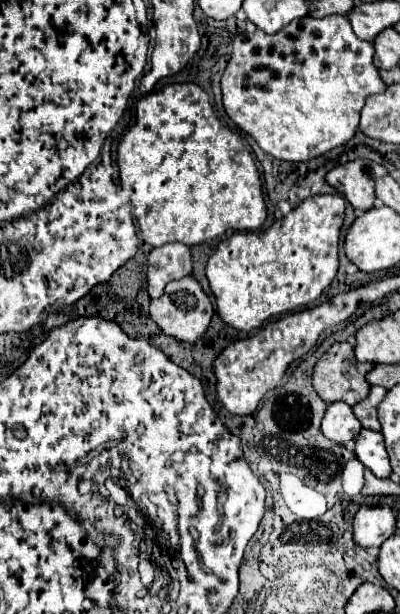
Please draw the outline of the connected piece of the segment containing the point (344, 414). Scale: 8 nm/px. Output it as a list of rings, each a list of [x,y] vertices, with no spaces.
[[[336,401],[336,403],[330,403],[326,407],[324,419],[322,419],[322,433],[330,441],[346,445],[348,441],[356,439],[360,429],[362,427],[360,427],[358,419],[352,415],[350,405],[346,405],[342,401]]]

